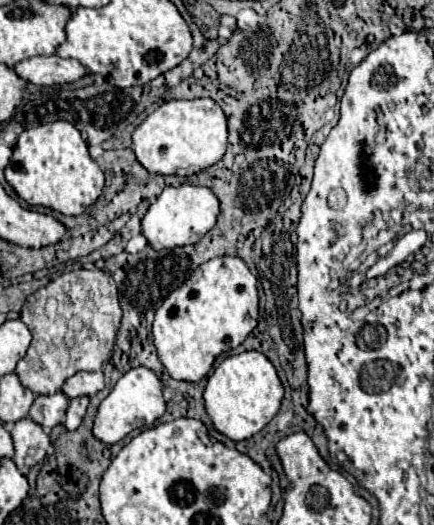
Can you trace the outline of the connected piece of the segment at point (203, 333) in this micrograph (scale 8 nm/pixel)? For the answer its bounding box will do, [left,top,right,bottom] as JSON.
[153,257,257,381]

